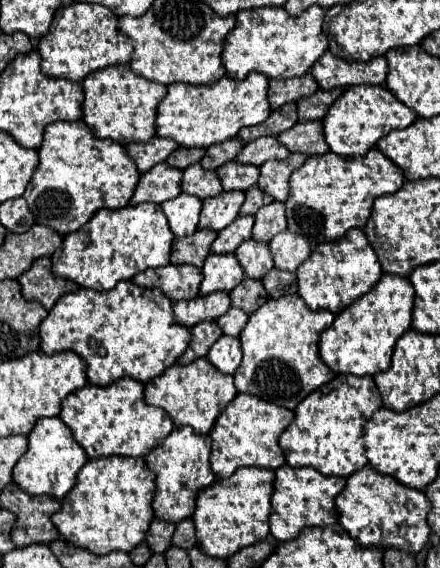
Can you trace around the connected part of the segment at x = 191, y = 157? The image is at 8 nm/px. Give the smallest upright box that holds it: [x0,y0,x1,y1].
[166,147,204,169]

